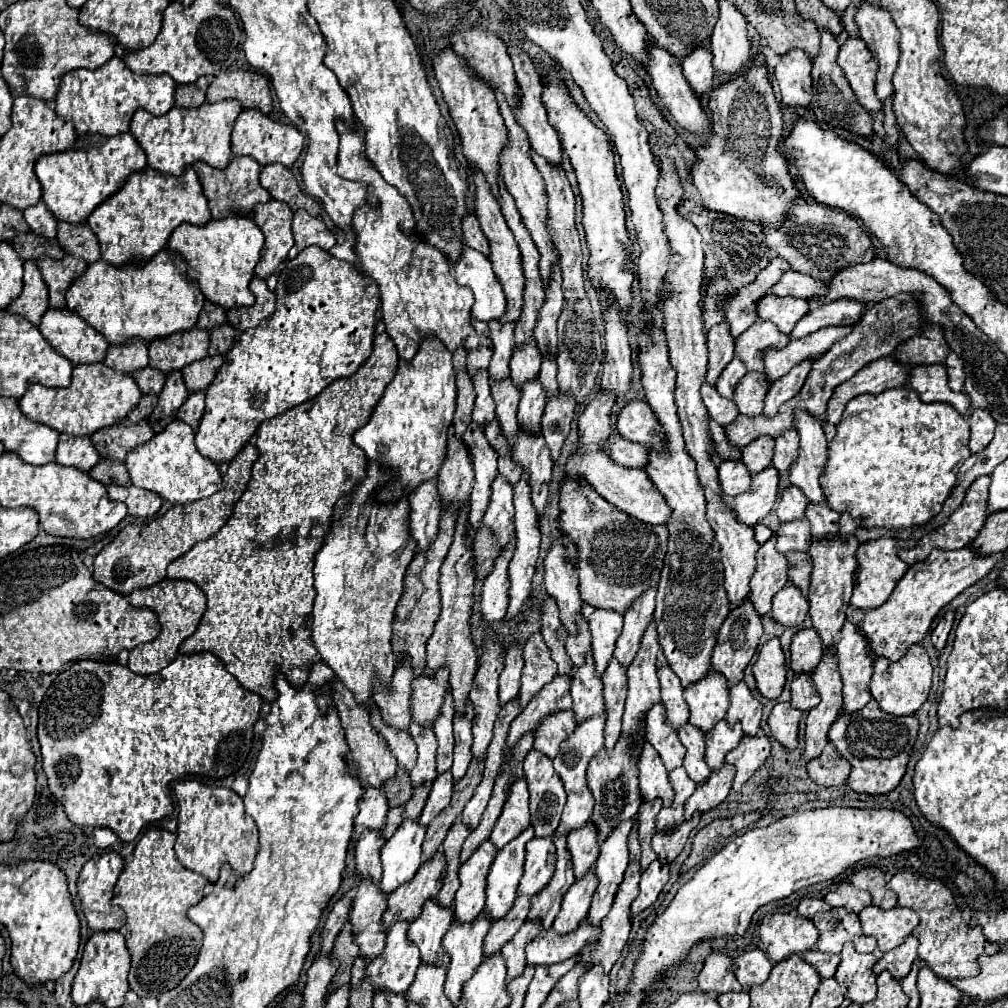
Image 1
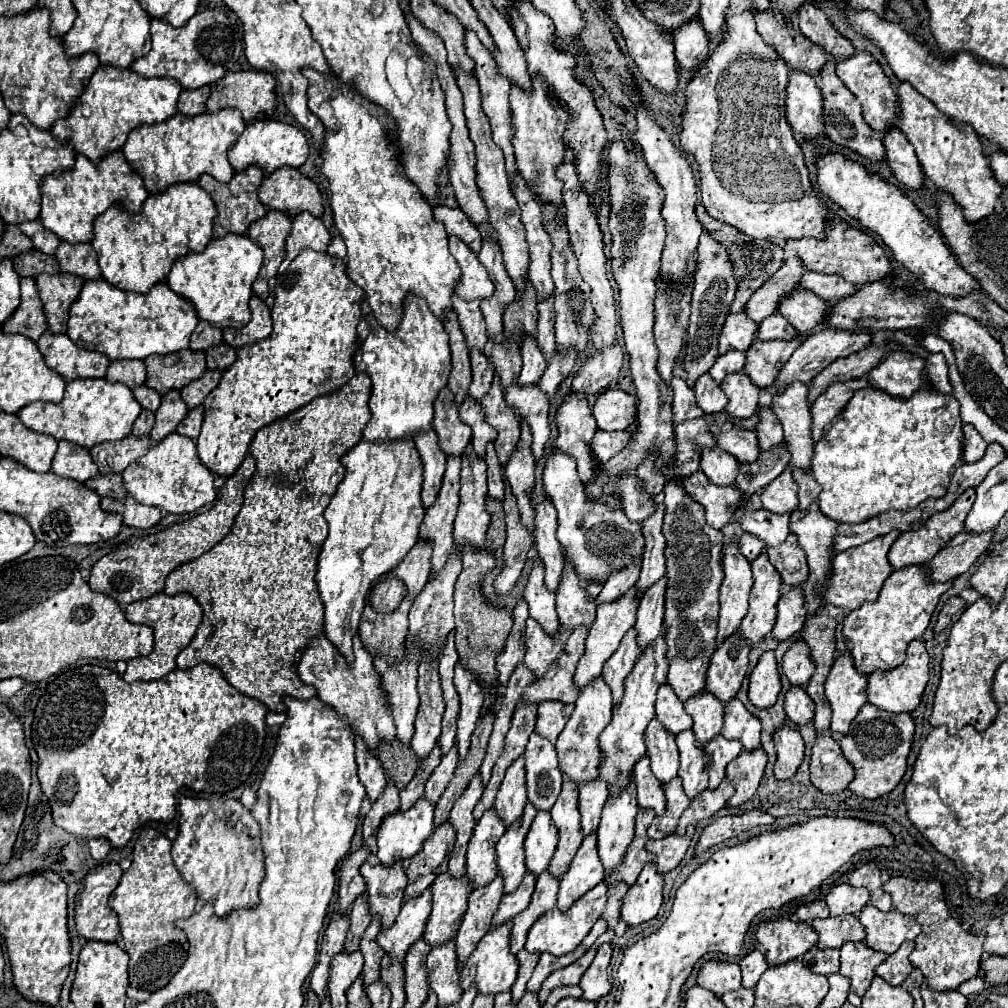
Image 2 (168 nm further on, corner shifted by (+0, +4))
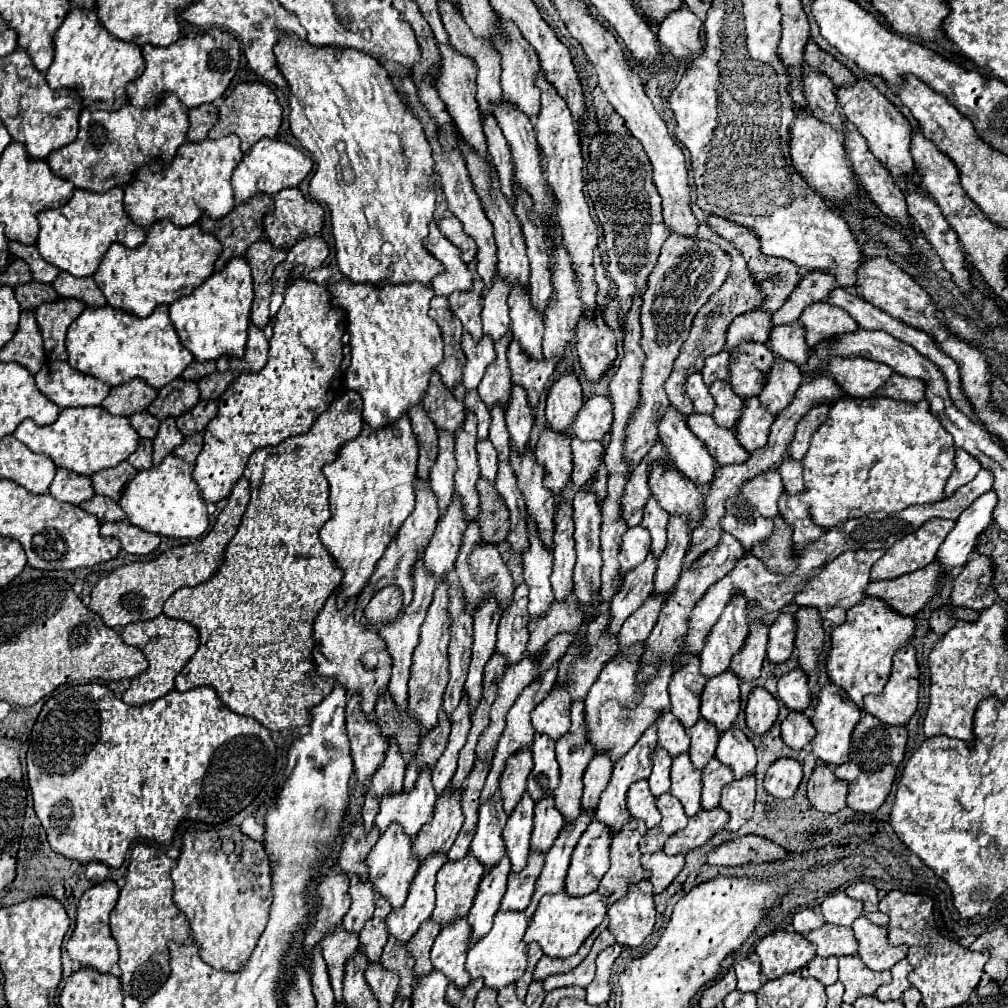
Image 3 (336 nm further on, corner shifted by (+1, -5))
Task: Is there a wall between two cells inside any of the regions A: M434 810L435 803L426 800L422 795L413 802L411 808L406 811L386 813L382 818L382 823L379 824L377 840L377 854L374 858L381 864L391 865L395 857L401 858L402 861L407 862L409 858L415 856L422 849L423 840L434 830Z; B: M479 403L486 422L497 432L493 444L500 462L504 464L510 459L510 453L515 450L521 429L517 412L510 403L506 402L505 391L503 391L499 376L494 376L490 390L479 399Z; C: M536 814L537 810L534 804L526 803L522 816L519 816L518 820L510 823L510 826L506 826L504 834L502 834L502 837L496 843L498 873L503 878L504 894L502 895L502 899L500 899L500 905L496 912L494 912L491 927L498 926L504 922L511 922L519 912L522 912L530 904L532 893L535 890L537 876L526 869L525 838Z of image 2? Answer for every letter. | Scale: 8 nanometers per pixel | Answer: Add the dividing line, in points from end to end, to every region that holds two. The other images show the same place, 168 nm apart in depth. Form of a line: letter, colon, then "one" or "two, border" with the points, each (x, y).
A: one
B: one
C: two, border (526, 870), (518, 885), (512, 891), (504, 893)

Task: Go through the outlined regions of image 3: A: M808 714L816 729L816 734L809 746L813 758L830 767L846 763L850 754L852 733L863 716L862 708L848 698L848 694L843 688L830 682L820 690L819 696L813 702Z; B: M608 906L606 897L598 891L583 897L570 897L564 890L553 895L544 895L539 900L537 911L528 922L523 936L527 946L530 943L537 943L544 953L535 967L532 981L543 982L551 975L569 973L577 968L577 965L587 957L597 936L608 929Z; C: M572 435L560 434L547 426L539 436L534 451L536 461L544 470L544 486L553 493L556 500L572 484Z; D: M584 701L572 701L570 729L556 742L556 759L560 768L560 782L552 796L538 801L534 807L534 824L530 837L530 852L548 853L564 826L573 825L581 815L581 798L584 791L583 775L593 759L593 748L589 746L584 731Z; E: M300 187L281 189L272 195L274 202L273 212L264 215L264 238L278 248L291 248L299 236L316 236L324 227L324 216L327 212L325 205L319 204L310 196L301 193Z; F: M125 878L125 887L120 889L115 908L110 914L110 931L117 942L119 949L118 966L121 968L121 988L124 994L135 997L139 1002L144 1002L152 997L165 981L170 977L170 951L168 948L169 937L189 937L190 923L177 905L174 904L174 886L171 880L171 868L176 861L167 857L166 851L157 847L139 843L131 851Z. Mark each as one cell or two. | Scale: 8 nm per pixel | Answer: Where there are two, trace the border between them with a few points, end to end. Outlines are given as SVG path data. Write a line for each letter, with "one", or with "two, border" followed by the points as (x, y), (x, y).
A: one
B: two, border (605, 915), (595, 930), (571, 956), (562, 959), (544, 954)
C: one
D: two, border (552, 795), (553, 804), (560, 812), (564, 825)
E: one
F: one

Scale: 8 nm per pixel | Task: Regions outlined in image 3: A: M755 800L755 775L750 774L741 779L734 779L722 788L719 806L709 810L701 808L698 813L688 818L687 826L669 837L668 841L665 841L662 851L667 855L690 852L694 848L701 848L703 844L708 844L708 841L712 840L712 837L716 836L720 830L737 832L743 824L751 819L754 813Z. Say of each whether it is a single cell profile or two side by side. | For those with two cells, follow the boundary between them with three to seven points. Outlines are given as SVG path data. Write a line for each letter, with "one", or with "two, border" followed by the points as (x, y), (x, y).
A: two, border (719, 806), (728, 815), (723, 826), (724, 829)

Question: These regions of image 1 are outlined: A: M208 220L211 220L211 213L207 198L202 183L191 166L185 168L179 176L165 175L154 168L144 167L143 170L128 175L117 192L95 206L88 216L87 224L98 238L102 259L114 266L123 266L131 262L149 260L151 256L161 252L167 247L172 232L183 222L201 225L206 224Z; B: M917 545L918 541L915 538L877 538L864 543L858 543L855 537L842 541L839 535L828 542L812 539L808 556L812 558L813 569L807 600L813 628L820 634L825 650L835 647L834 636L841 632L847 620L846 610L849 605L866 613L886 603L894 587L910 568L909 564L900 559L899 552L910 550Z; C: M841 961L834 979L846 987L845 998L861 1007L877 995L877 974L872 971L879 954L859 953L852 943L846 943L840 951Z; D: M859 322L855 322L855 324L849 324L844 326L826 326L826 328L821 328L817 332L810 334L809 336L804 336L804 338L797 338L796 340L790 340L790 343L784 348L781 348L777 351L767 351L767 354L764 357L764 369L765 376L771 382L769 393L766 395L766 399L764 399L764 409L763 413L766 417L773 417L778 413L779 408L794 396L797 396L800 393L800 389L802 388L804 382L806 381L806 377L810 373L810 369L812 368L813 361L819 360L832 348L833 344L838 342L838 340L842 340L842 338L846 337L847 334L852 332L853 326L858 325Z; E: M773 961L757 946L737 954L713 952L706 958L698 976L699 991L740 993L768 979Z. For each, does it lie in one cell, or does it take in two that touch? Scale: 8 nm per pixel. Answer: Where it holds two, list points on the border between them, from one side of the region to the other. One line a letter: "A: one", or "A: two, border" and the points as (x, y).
A: one
B: two, border (858, 543), (854, 553), (857, 568), (854, 571), (854, 585), (849, 604)
C: one
D: two, border (812, 361), (807, 359), (799, 363), (771, 382)
E: two, border (731, 956), (733, 973), (743, 990)

